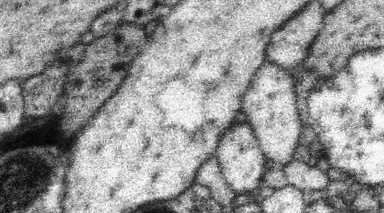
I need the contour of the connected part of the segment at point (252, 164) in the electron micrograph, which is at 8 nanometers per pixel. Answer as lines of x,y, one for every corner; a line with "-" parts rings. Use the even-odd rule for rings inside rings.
247,121
232,124
224,132
224,135
221,135
214,154
218,158
224,180
228,183
228,186
238,195
255,195
256,197
258,185
265,175
266,157
252,126

